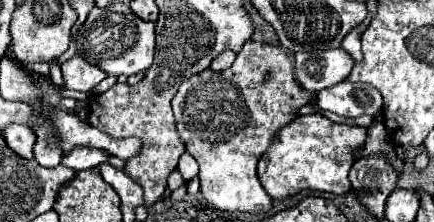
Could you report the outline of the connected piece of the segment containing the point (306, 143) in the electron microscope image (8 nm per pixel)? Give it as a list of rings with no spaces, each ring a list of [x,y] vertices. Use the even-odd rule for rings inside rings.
[[[321,113],[295,117],[289,125],[277,131],[271,147],[261,155],[261,161],[257,163],[259,181],[273,199],[285,199],[301,189],[327,191],[333,195],[347,193],[351,189],[347,173],[355,161],[353,151],[359,149],[363,141],[363,127],[341,125]]]

